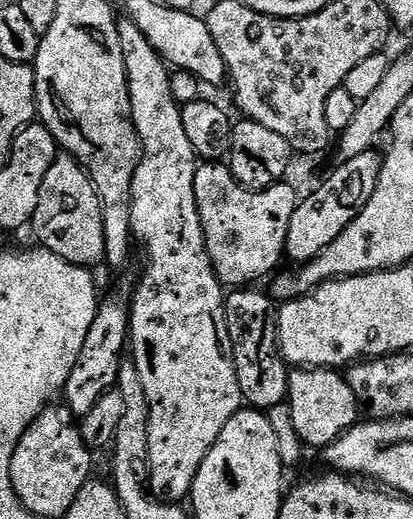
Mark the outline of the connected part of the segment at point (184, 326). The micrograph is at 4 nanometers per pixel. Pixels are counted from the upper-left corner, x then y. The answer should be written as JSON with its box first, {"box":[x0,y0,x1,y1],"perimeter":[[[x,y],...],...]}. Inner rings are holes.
{"box":[119,19,242,502],"perimeter":[[[121,19],[119,25],[132,121],[140,139],[140,165],[134,170],[130,206],[132,234],[135,243],[139,247],[141,244],[148,255],[140,285],[132,300],[130,296],[130,356],[136,361],[150,410],[146,484],[158,500],[184,502],[192,495],[194,478],[202,462],[206,462],[206,454],[210,454],[214,442],[218,442],[226,422],[240,411],[242,397],[224,309],[226,292],[212,269],[196,205],[194,178],[198,157],[194,146],[190,146],[186,126],[182,126],[181,105],[172,93],[172,72],[132,20]]]}

